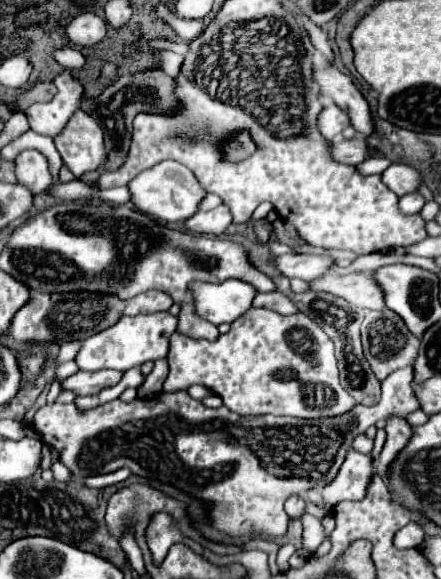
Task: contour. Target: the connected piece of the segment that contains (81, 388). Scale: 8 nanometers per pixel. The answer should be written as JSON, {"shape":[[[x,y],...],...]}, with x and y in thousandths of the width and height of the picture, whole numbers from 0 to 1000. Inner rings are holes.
{"shape":[[[234,637],[234,641],[175,641],[170,648],[152,651],[138,668],[143,672],[161,672],[175,682],[220,682],[229,672],[238,668],[256,668],[274,658],[279,644],[274,641],[252,641],[252,637]]]}

